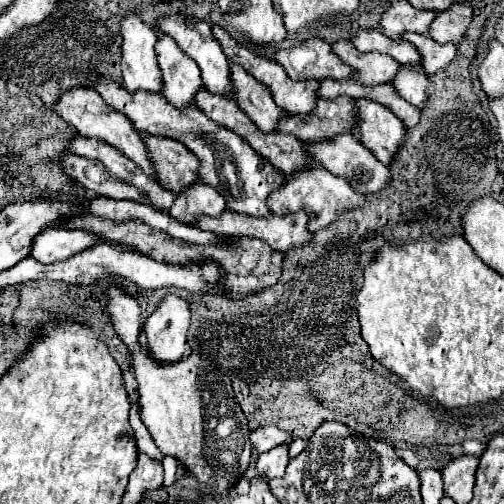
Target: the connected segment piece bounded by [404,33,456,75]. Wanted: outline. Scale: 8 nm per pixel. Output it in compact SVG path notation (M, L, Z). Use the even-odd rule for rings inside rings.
M406 33L404 39L410 41L418 49L418 53L422 57L422 69L426 71L426 75L438 73L456 57L456 45L454 43L440 45L432 39L428 39L426 35L418 35L418 33Z

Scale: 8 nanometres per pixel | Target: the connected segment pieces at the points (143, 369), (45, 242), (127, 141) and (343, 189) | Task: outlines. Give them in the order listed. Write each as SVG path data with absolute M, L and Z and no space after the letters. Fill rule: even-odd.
M106 287L106 311L120 339L126 343L134 377L138 381L138 401L140 417L150 431L156 447L164 455L172 455L202 483L208 483L214 491L230 491L238 479L244 475L250 463L250 429L248 421L234 397L230 377L204 359L198 351L192 351L178 363L158 363L140 339L140 305L136 299L124 291L124 287ZM228 455L238 455L236 459Z
M44 229L40 235L36 235L30 255L48 265L48 263L56 263L56 261L64 261L70 259L72 255L84 251L86 247L96 245L98 241L102 241L96 235L90 235L86 231L70 231L70 229Z
M74 87L66 93L62 93L62 97L56 103L56 113L68 123L72 125L80 135L84 137L94 137L94 139L102 139L106 143L110 143L112 147L118 147L128 159L132 159L134 163L138 163L148 175L154 177L154 169L152 163L148 159L146 147L138 135L138 131L132 127L130 119L126 115L120 115L118 111L114 111L110 105L104 103L104 99L94 91L94 89L86 89L86 87Z
M308 167L304 171L296 171L294 175L286 177L286 183L282 183L282 187L278 187L278 191L274 191L274 195L270 195L270 213L286 215L286 213L294 213L294 211L306 211L306 215L310 217L308 231L314 233L326 225L330 225L340 213L344 213L352 207L362 207L362 203L364 203L364 197L358 195L346 183L346 179L332 175L324 167Z

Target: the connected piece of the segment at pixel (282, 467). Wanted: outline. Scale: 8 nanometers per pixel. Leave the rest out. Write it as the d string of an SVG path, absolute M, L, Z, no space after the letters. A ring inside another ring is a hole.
M278 445L258 457L256 469L264 479L274 479L282 477L288 465L288 445Z

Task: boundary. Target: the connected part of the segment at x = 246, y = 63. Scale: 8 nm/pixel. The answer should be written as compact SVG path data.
M218 25L212 27L212 35L214 35L214 39L216 39L218 43L222 43L222 51L224 51L224 55L226 55L230 61L242 65L250 75L254 75L260 83L264 83L264 85L270 89L272 99L274 99L274 103L276 103L280 109L284 109L284 111L288 111L288 113L292 113L292 115L306 115L306 113L312 113L312 111L314 111L314 107L316 107L316 91L318 91L318 83L316 83L316 81L292 81L292 79L286 75L286 71L284 71L276 61L258 57L258 55L252 53L250 49L242 47L236 39L232 39L232 37L230 37L222 27L218 27Z

